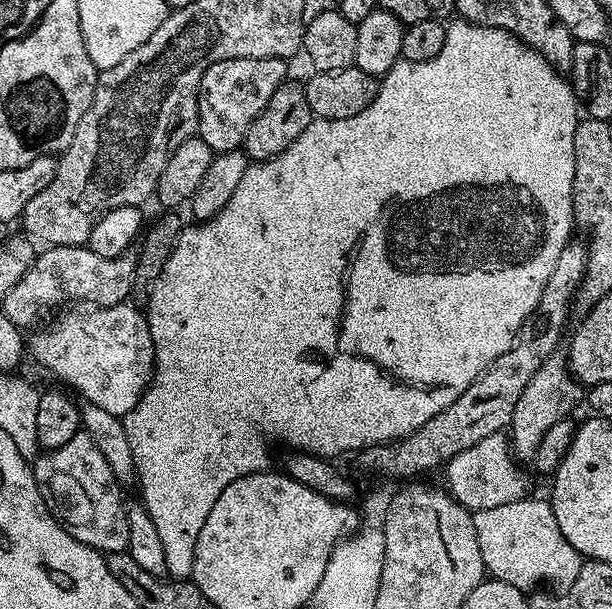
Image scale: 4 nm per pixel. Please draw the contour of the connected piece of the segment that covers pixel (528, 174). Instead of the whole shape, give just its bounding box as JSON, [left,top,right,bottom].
[123,20,579,580]

